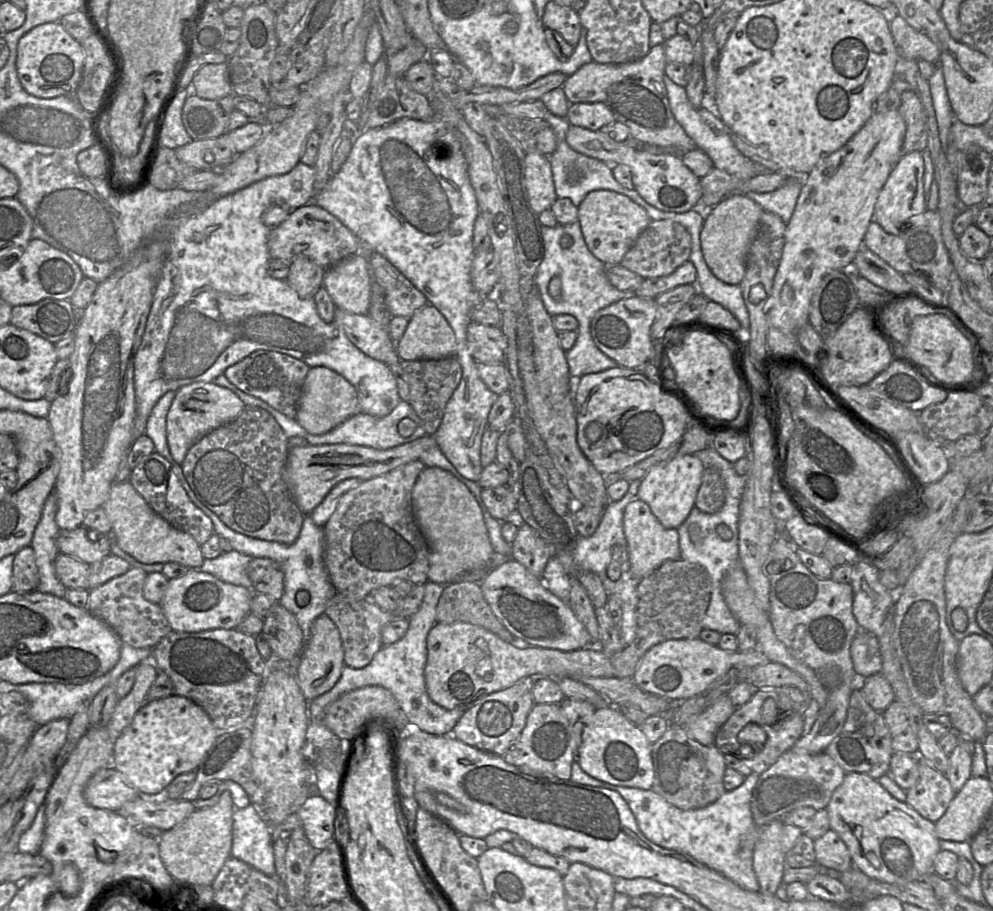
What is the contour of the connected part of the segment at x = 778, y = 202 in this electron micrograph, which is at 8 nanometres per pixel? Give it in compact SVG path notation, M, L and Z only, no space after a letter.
M787 177L788 180L779 188L764 193L747 192L745 195L758 204L764 211L776 214L786 224L789 222L799 196L803 177Z

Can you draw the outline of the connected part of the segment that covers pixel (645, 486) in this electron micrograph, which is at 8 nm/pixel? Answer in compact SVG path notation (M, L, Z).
M696 455L677 457L666 464L653 468L641 480L638 499L651 508L663 527L678 529L695 507L704 470L704 461Z

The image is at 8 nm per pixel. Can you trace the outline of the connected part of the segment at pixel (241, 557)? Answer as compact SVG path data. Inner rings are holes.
M233 549L222 552L215 558L204 558L199 569L202 572L212 574L224 582L252 589L254 583L246 572L251 559L252 557Z

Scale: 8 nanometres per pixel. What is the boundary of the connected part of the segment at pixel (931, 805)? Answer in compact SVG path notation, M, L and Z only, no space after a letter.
M922 758L918 759L918 770L916 785L906 790L906 803L935 823L944 815L956 792L947 777Z

